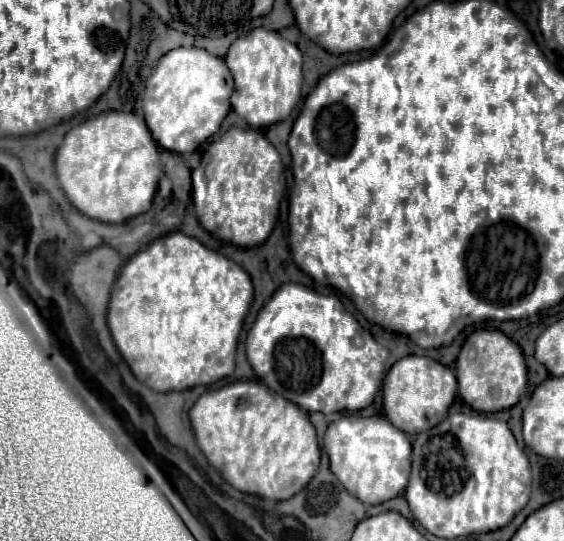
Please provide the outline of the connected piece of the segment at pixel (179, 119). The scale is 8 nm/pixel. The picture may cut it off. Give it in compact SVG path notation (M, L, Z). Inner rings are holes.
M193 46L167 52L157 62L139 100L143 102L144 118L157 144L165 150L185 154L197 150L219 130L231 110L229 96L233 91L234 81L225 60Z

